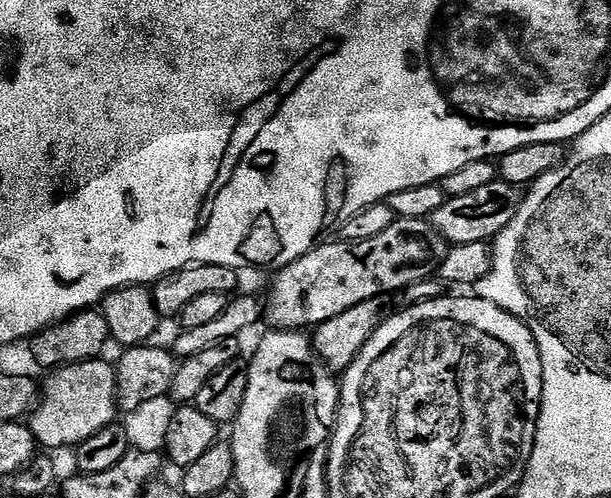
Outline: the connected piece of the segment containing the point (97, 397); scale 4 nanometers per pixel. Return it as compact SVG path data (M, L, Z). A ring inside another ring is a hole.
M105 358L84 360L78 364L66 364L63 368L50 371L46 376L49 377L46 378L45 384L43 380L43 395L27 420L31 434L42 449L76 449L78 444L87 442L87 438L99 434L101 430L118 419L117 369L112 363L108 364Z

